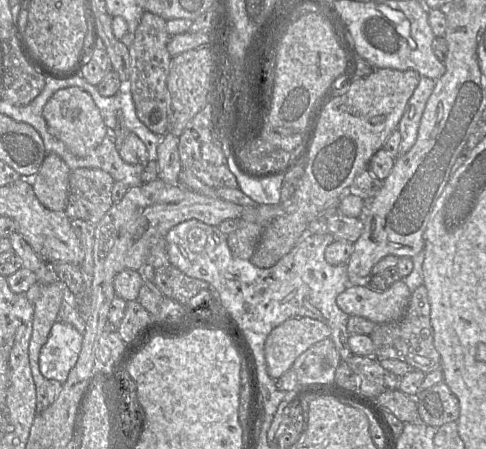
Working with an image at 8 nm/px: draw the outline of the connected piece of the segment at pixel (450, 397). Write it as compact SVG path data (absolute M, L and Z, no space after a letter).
M444 382L427 389L420 387L414 399L420 421L426 425L438 428L449 422L457 422L459 418L459 401Z

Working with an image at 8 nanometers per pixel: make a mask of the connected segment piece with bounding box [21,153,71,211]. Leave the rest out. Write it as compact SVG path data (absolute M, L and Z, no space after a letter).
M47 153L35 176L21 176L33 187L38 200L53 211L64 211L69 193L71 170L58 155Z

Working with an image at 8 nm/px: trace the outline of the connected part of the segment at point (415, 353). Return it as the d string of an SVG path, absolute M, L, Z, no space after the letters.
M422 284L411 293L403 318L398 321L377 325L371 335L369 335L374 344L374 357L378 360L400 360L425 374L441 369L441 357L433 342L430 311L427 289Z

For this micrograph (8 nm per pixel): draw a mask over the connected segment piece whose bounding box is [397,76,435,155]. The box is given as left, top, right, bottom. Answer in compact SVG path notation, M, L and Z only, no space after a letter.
M421 76L419 84L408 100L403 116L398 124L401 134L399 155L406 154L415 144L426 103L435 86L435 80Z

